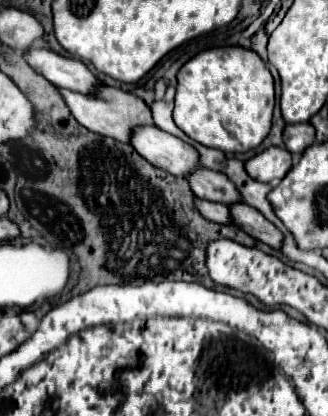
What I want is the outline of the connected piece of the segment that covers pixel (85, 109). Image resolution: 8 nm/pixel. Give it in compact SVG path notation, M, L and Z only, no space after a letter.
M98 86L96 92L92 94L80 94L80 92L70 92L66 88L58 88L60 96L64 98L66 106L70 108L72 116L88 130L98 132L102 136L110 136L114 140L120 142L130 142L130 130L138 124L154 124L152 122L152 112L150 108L136 98L130 92L122 92L118 88L110 88L110 86Z

